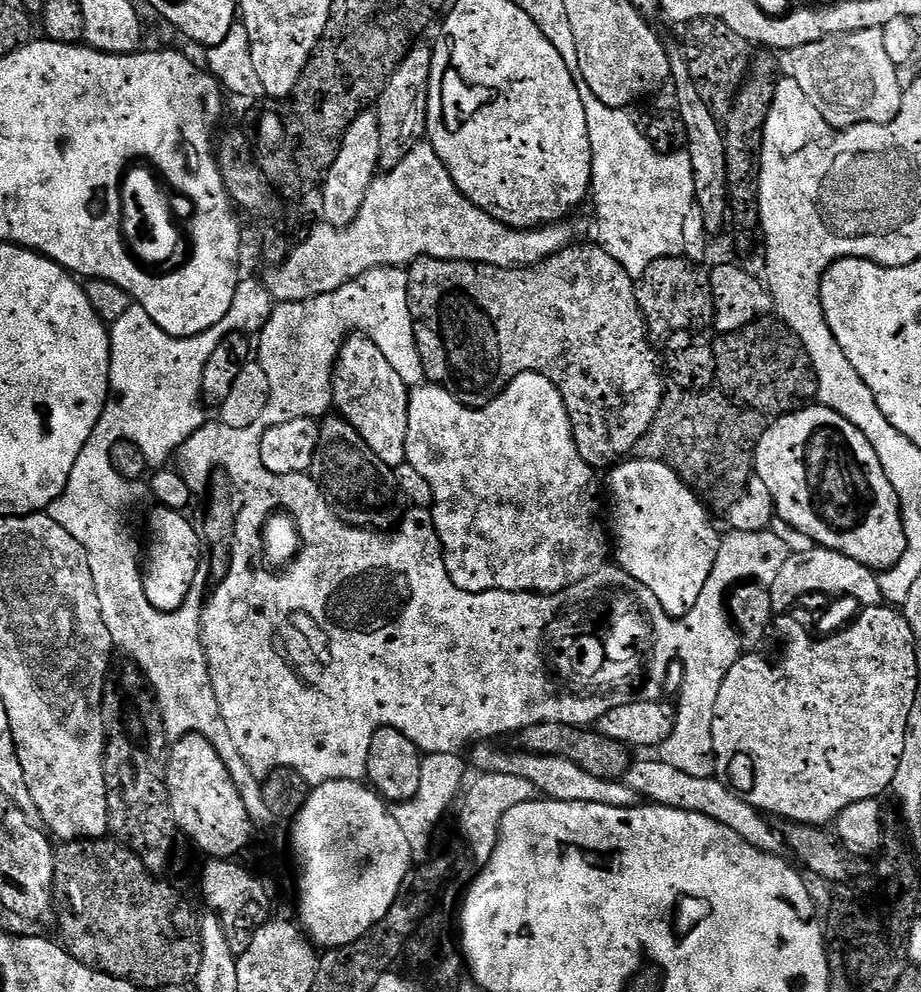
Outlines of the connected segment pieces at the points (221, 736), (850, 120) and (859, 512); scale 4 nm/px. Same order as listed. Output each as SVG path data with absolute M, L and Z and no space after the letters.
M241 279L236 286L230 310L222 322L218 322L210 330L197 336L168 336L157 326L139 306L131 306L117 321L110 324L110 364L108 370L108 399L100 420L94 426L92 437L84 443L84 449L74 462L68 475L64 492L54 503L48 505L47 515L52 517L82 550L88 559L90 574L94 574L94 590L98 594L98 606L102 610L102 622L106 622L106 630L110 630L110 638L117 649L125 652L127 659L144 673L145 681L152 689L156 705L160 708L164 729L169 737L177 738L191 733L201 735L211 742L217 750L218 758L225 764L230 779L236 784L241 799L249 813L263 813L264 800L260 796L261 781L257 773L250 770L246 758L238 754L238 746L230 739L230 730L220 721L218 702L212 693L212 685L208 683L208 663L204 661L204 649L200 647L200 612L191 606L179 608L176 612L159 612L146 598L142 564L138 552L132 549L128 536L124 533L124 516L120 511L128 504L129 485L110 466L108 451L115 440L128 440L144 455L145 461L152 466L164 466L177 449L183 445L199 428L206 423L200 394L200 378L210 354L218 350L218 346L233 334L259 333L268 320L274 307L274 301L259 279Z
M882 28L844 32L841 36L828 36L787 53L792 63L791 79L802 86L802 94L810 98L814 110L818 110L818 114L822 114L824 121L832 128L853 128L855 124L889 124L900 113L900 107L904 105L904 88L896 73L899 72L897 64L890 62L886 55L886 45L882 43L883 33Z
M805 406L797 411L788 413L786 416L773 419L765 427L762 438L756 447L754 472L758 480L760 476L761 482L764 483L762 485L763 491L766 493L767 499L772 501L775 515L781 520L790 522L790 526L794 526L794 530L802 530L802 534L806 534L806 538L810 538L813 545L846 554L846 558L854 558L854 562L862 562L873 570L893 568L904 553L904 520L900 516L900 501L896 499L896 491L890 486L890 482L882 470L882 462L878 462L878 454L874 454L874 446L870 446L866 434L862 434L862 430L855 428L851 422L846 418L842 418L842 414L838 414L833 408L812 407Z

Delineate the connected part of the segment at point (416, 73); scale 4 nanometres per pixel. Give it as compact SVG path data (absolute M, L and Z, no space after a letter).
M431 43L413 44L402 58L400 65L390 74L374 111L378 118L378 146L380 147L380 168L387 170L398 166L408 149L413 148L425 135L428 122L428 79L432 65Z

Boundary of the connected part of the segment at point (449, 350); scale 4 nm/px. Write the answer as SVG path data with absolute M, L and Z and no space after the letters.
M599 246L576 247L563 248L558 255L532 264L529 268L499 268L489 264L466 262L465 260L439 260L429 256L419 256L406 268L408 305L412 315L418 354L422 358L425 377L431 383L445 388L450 395L458 398L458 402L462 402L470 408L478 408L487 404L495 396L499 396L504 391L505 384L518 374L537 372L550 378L562 394L562 402L568 411L572 437L578 446L578 454L582 454L584 461L593 470L600 470L604 467L607 469L609 466L623 461L629 454L635 453L636 443L644 437L646 430L650 430L650 426L660 409L660 403L665 398L666 387L664 388L664 384L666 385L666 380L662 375L661 365L658 363L657 349L656 352L652 349L654 344L648 335L644 315L640 313L640 307L636 301L636 286L633 276L626 274L626 270L622 270L622 266L618 262L614 262L614 258L610 258L610 254L606 254L606 250L602 250Z

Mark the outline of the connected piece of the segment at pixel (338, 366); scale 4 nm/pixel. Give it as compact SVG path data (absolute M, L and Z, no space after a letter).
M352 334L340 346L332 370L331 403L335 411L349 420L361 438L374 450L389 470L406 461L406 422L408 421L409 385L398 378L394 366L386 362L382 350L370 338Z

